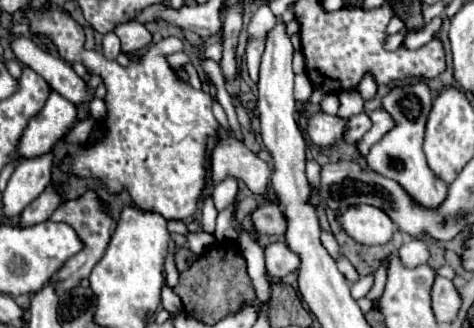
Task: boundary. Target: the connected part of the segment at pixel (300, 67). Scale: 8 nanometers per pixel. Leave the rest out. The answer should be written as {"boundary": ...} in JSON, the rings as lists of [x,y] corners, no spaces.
{"boundary":[[[294,35],[294,47],[296,47],[296,53],[294,53],[294,73],[304,73],[306,71],[306,63],[304,63],[302,45],[300,45],[298,35]]]}

